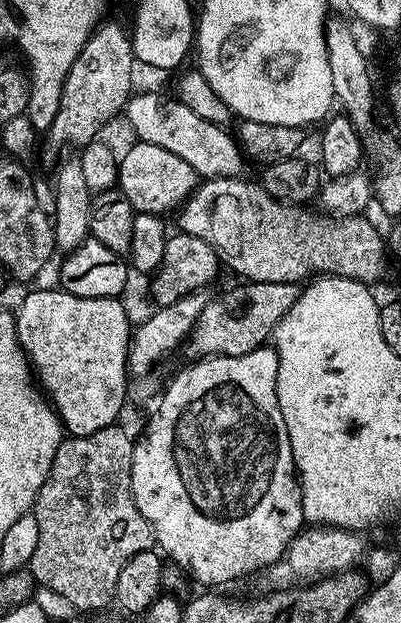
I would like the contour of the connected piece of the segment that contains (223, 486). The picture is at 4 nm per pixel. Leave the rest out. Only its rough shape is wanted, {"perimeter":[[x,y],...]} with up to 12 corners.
{"perimeter":[[278,355],[203,356],[134,443],[157,548],[202,587],[304,528]]}

